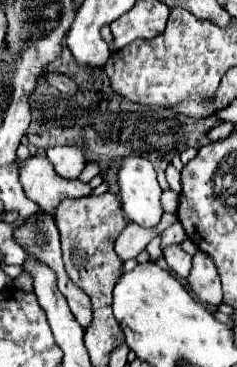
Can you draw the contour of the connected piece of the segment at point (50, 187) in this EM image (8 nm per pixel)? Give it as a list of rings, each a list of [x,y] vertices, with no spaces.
[[[31,155],[19,165],[19,183],[25,195],[35,201],[43,211],[53,213],[61,199],[67,197],[85,197],[91,193],[89,183],[67,181],[55,175],[47,157]]]

